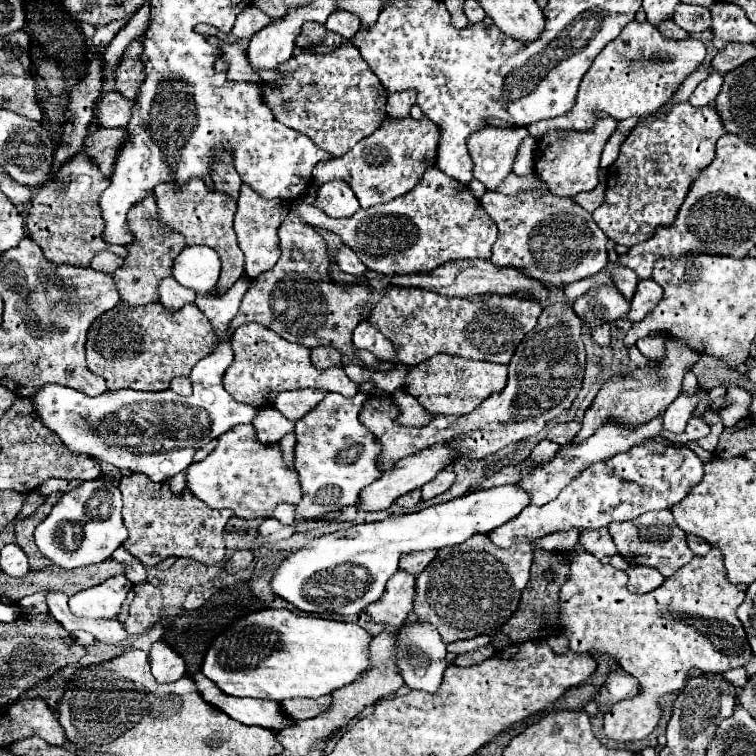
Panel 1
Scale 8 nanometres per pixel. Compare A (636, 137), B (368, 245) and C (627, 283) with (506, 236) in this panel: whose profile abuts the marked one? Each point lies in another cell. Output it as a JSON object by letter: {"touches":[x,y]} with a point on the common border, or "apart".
{"A":{"touches":[600,228]},"B":{"touches":[493,223]},"C":{"touches":[607,255]}}

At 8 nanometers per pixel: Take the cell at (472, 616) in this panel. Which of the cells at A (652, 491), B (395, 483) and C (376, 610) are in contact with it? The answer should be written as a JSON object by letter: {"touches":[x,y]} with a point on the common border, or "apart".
{"A":{"touches":[504,548]},"B":"apart","C":{"touches":[413,596]}}

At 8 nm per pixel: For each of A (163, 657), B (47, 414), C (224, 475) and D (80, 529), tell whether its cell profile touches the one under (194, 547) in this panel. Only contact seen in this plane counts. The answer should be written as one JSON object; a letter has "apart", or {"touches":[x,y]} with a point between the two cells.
{"A":"apart","B":{"touches":[149,478]},"C":{"touches":[209,504]},"D":{"touches":[122,515]}}

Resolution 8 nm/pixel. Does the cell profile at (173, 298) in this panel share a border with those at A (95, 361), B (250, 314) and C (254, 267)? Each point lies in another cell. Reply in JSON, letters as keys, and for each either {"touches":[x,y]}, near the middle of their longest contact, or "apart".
{"A":{"touches":[171,310]},"B":"apart","C":"apart"}

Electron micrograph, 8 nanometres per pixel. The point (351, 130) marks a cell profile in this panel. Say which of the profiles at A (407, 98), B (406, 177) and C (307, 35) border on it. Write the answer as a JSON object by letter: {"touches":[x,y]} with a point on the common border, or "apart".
{"A":{"touches":[385,105]},"B":{"touches":[362,138]},"C":{"touches":[320,53]}}

